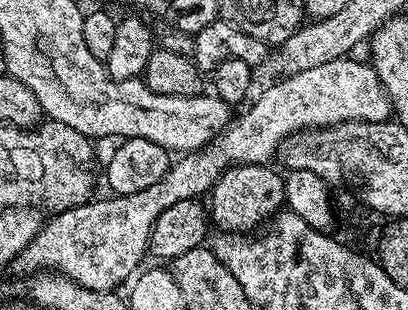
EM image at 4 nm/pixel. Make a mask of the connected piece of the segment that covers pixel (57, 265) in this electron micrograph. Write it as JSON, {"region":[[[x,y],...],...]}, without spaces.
{"region":[[[353,59],[323,62],[323,66],[270,83],[269,89],[242,116],[234,115],[210,144],[178,155],[155,186],[147,186],[147,190],[126,196],[113,194],[108,197],[110,200],[93,198],[56,213],[50,224],[49,221],[42,223],[39,234],[35,234],[35,238],[31,238],[29,245],[18,254],[16,267],[21,267],[25,274],[38,270],[62,272],[87,290],[111,292],[120,289],[120,284],[142,267],[141,259],[147,256],[155,218],[159,218],[167,206],[204,197],[213,183],[234,164],[269,164],[287,137],[296,136],[306,128],[333,128],[352,120],[389,120],[389,96],[379,82],[377,71],[372,63],[360,64]]]}

